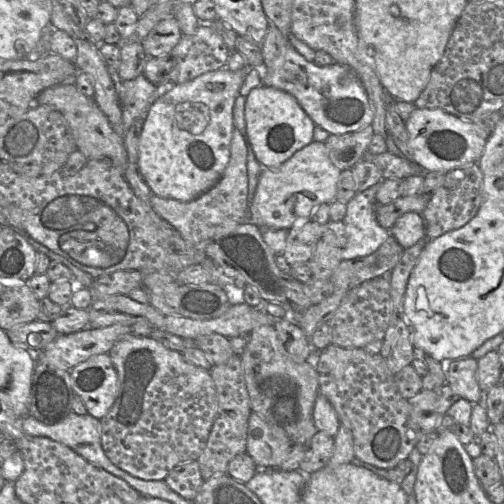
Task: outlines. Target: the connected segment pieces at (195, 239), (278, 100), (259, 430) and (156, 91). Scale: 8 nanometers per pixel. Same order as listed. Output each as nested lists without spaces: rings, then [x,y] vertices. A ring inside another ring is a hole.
[[[234,128],[230,143],[230,157],[221,178],[209,190],[191,201],[162,198],[152,194],[150,204],[154,211],[170,223],[182,236],[193,245],[213,238],[219,238],[243,224],[247,208],[247,150],[241,132]]]
[[[260,85],[245,98],[246,136],[263,168],[279,167],[296,151],[313,141],[315,124],[291,94],[272,86]]]
[[[252,412],[248,420],[246,452],[258,470],[278,470],[286,459],[292,441],[280,428],[266,423]]]
[[[142,74],[131,80],[120,81],[117,84],[117,93],[124,134],[135,119],[145,119],[150,106],[174,85],[164,84],[155,87]]]

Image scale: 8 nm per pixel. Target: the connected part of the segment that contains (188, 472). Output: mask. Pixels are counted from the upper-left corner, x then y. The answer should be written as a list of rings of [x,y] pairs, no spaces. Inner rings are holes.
[[[197,460],[177,466],[164,481],[174,492],[189,501],[195,500],[204,482]]]

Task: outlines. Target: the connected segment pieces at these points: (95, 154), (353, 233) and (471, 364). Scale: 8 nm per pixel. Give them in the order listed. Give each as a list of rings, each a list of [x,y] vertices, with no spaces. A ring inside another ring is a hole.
[[[59,84],[44,89],[36,96],[38,105],[53,107],[63,114],[71,130],[77,148],[92,159],[107,159],[122,173],[127,165],[127,152],[123,136],[110,126],[106,116],[99,109],[93,98],[88,98],[77,91],[74,84]]]
[[[378,185],[356,193],[346,204],[343,223],[347,242],[341,250],[342,260],[352,260],[375,252],[390,236],[376,219],[376,193]]]
[[[474,358],[455,360],[447,373],[447,384],[460,398],[477,404],[481,398],[481,389],[477,380],[478,361]]]

